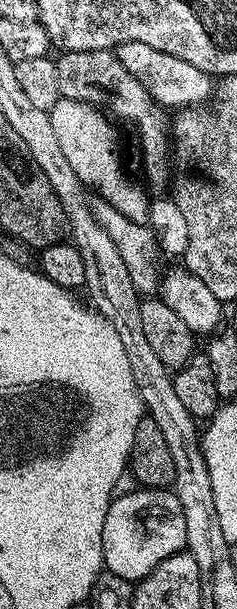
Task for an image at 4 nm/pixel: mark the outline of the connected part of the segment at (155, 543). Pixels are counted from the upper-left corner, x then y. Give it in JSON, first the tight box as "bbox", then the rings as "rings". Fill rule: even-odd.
{"bbox":[100,487,186,583],"rings":[[[141,487],[135,488],[135,493],[126,493],[115,496],[108,507],[108,515],[104,515],[104,535],[102,536],[102,543],[100,546],[100,561],[109,572],[120,575],[124,579],[128,579],[131,583],[137,583],[143,577],[147,577],[152,570],[160,563],[164,563],[164,559],[168,559],[172,555],[183,552],[186,549],[186,532],[184,531],[184,507],[180,507],[180,499],[170,489],[143,489]]]}

